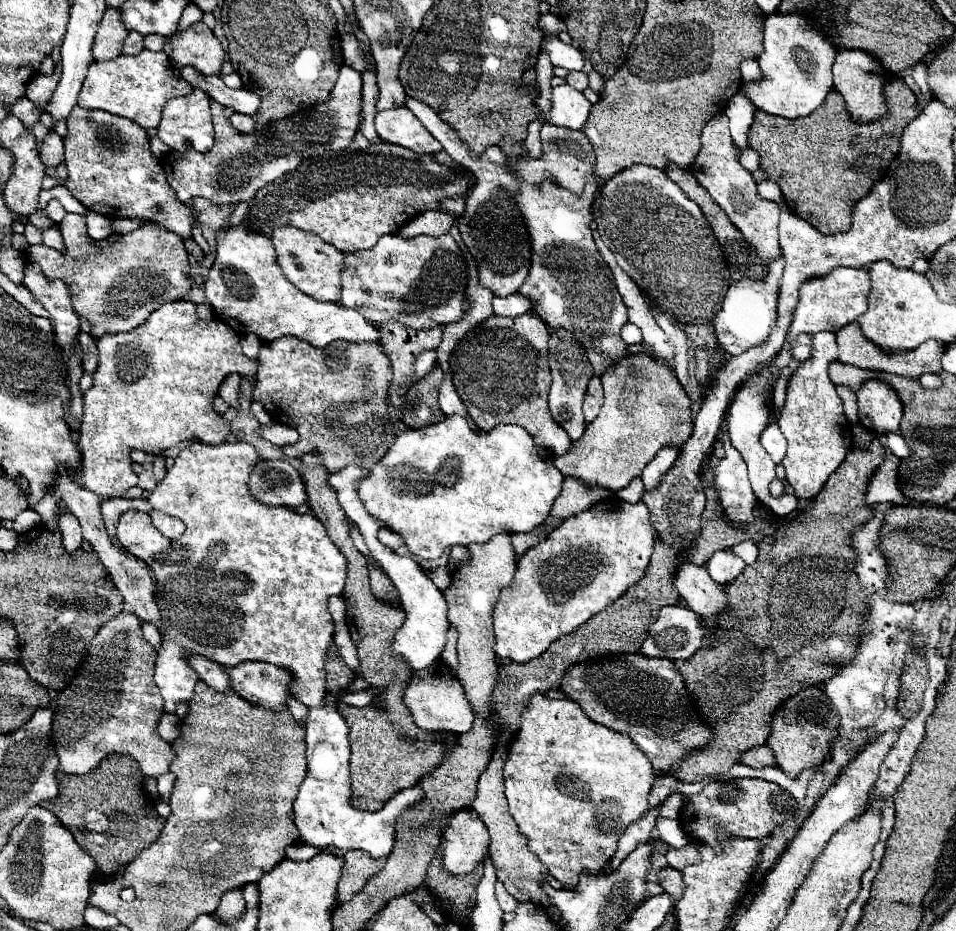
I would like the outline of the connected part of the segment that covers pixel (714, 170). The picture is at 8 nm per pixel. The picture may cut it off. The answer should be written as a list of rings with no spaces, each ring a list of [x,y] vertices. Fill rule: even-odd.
[[[716,114],[702,130],[702,148],[696,156],[696,160],[690,166],[690,172],[694,178],[708,190],[708,194],[714,198],[714,202],[728,214],[732,224],[744,234],[744,238],[756,248],[758,256],[764,262],[772,262],[780,254],[778,244],[778,216],[780,216],[780,204],[762,200],[756,192],[756,182],[752,174],[742,168],[738,162],[738,146],[732,142],[728,132],[728,118],[726,114]]]

